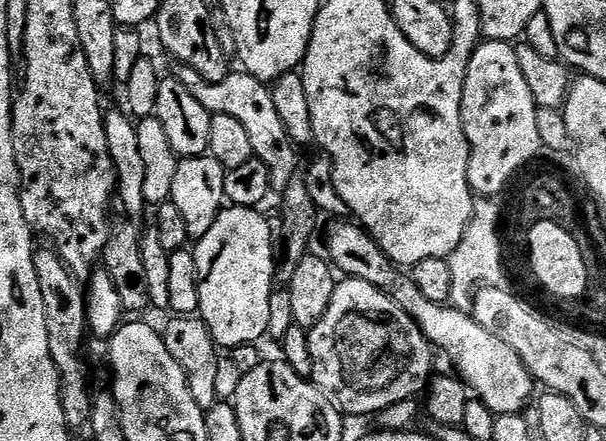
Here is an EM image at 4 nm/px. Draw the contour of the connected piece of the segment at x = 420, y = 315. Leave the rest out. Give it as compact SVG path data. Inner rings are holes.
M334 220L330 223L328 258L343 275L362 278L393 298L397 306L404 308L404 312L408 312L411 320L421 328L422 335L431 347L438 352L443 350L454 361L453 369L470 387L477 401L486 405L495 416L522 414L525 411L530 397L531 402L535 397L536 383L530 376L530 369L522 363L520 356L516 356L516 352L512 352L512 348L508 348L508 344L504 344L504 340L492 336L488 328L481 326L467 311L455 310L449 304L428 300L428 296L424 296L424 292L420 292L414 283L413 277L390 261L365 226L354 220Z

